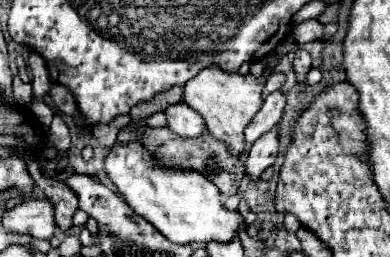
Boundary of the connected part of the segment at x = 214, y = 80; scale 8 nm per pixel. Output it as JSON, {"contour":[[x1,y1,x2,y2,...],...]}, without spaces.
{"contour":[[206,68,202,70,196,78,188,80,184,86,184,102,194,108,196,112,202,114,202,118,206,120,208,132,222,140,228,146,228,152,234,158,244,160,246,158,246,148,244,148,244,128,252,122,254,114,260,110,262,106,262,90,264,90,264,82,267,76,273,70,267,70,260,78,254,78,252,74,248,76,240,76,240,74,224,74,220,68]]}

